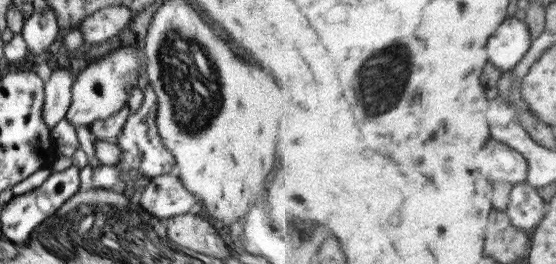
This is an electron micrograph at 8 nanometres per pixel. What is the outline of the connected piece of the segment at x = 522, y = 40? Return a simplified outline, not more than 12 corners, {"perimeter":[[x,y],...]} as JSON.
{"perimeter":[[508,17],[488,38],[489,61],[514,71],[533,41],[525,20]]}

